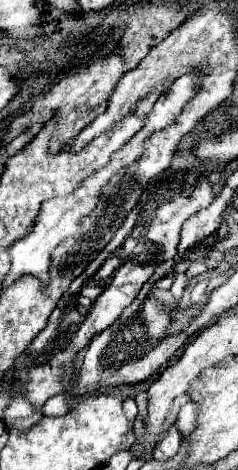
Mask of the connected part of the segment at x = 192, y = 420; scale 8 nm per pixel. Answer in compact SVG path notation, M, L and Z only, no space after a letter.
M193 403L183 405L181 411L179 411L176 424L178 429L181 429L183 433L187 433L189 429L193 429L197 425L197 407Z

